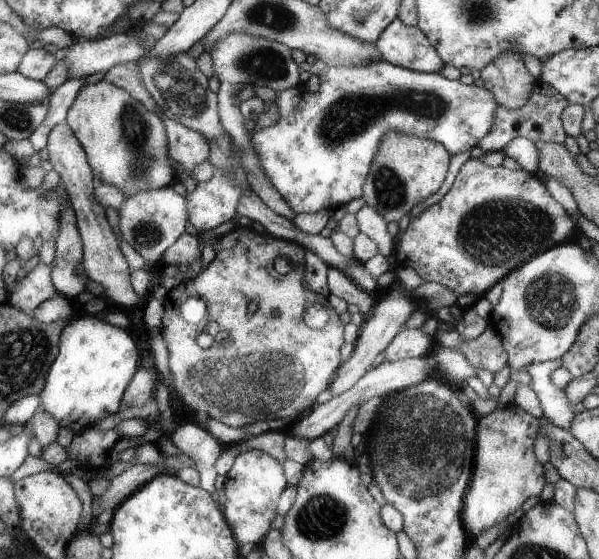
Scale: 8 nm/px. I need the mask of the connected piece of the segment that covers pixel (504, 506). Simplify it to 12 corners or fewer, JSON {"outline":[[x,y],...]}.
{"outline":[[515,404],[478,422],[462,522],[473,541],[546,488],[540,421]]}

